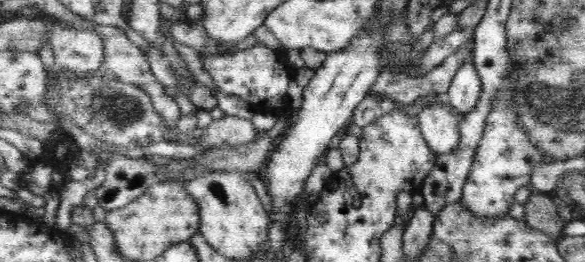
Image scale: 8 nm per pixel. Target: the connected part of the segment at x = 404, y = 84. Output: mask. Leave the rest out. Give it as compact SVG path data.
M473 34L469 43L461 45L457 52L447 56L447 59L425 76L418 78L411 78L406 73L395 74L388 65L384 65L367 96L392 97L398 104L411 104L415 99L430 94L447 95L459 66L473 55L472 47Z

